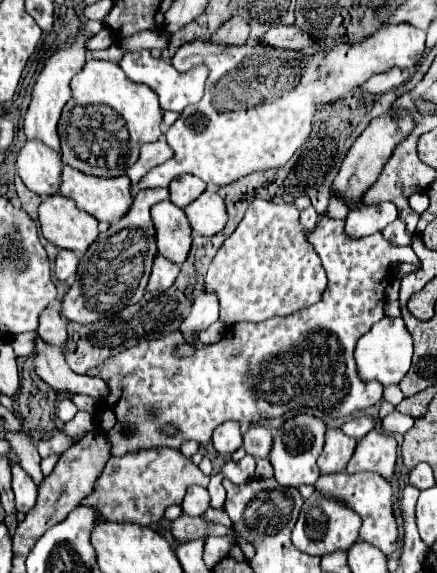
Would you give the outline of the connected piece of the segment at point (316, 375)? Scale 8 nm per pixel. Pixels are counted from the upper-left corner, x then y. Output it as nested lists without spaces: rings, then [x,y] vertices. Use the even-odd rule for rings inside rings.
[[[322,216],[322,218],[320,218],[320,222],[316,224],[316,228],[308,234],[308,240],[310,240],[310,244],[314,246],[314,250],[318,252],[318,256],[322,258],[322,266],[324,266],[324,270],[326,270],[326,274],[328,274],[328,286],[326,286],[326,290],[324,290],[320,302],[316,302],[316,304],[312,304],[312,306],[308,306],[308,308],[302,308],[302,310],[298,310],[298,312],[294,312],[294,314],[290,314],[290,316],[282,316],[282,318],[270,318],[270,320],[264,320],[264,322],[238,322],[238,324],[230,326],[228,332],[222,336],[222,340],[218,340],[218,342],[214,342],[214,344],[202,344],[202,342],[198,340],[198,336],[196,336],[192,342],[188,342],[180,330],[166,332],[162,338],[158,338],[158,340],[144,340],[144,342],[140,342],[138,346],[132,346],[132,348],[128,348],[128,350],[124,350],[124,352],[118,352],[118,354],[114,354],[114,356],[106,358],[106,362],[102,362],[102,364],[98,364],[96,368],[92,368],[92,370],[86,372],[86,374],[92,376],[92,378],[102,378],[102,380],[106,382],[108,390],[110,390],[110,394],[108,394],[104,400],[100,400],[98,410],[96,410],[96,426],[98,426],[98,430],[104,434],[104,438],[110,442],[110,456],[122,456],[122,454],[128,454],[128,452],[138,452],[138,448],[152,448],[152,446],[154,446],[154,448],[156,448],[156,446],[180,448],[182,442],[186,442],[186,440],[196,440],[196,442],[200,442],[200,444],[206,444],[206,442],[210,442],[210,438],[212,438],[212,430],[214,430],[216,426],[220,426],[222,422],[226,422],[226,420],[234,420],[234,422],[240,422],[242,426],[250,426],[250,424],[258,424],[258,422],[262,422],[262,420],[278,418],[278,416],[282,416],[282,414],[288,412],[288,410],[298,410],[298,408],[306,408],[306,406],[308,406],[308,408],[314,408],[314,410],[316,410],[318,414],[322,414],[324,418],[338,418],[338,416],[348,416],[348,414],[352,414],[352,412],[364,410],[364,408],[376,404],[376,402],[382,398],[382,384],[380,384],[380,382],[362,382],[362,380],[358,378],[358,368],[356,368],[356,362],[354,362],[354,348],[356,348],[356,342],[358,342],[358,340],[360,340],[360,338],[362,338],[378,320],[384,318],[384,310],[382,310],[384,300],[386,300],[384,290],[386,290],[386,286],[392,282],[392,266],[394,266],[398,260],[406,260],[406,262],[412,262],[412,264],[418,264],[418,266],[420,266],[420,260],[416,258],[412,246],[394,246],[394,244],[390,244],[390,242],[382,236],[382,232],[376,232],[376,234],[364,236],[364,238],[352,238],[352,236],[348,236],[346,230],[344,230],[344,220],[334,220],[334,218],[330,218],[330,216]],[[180,344],[190,344],[190,346],[194,346],[194,348],[196,348],[194,354],[192,354],[192,356],[186,356],[186,358],[178,358],[178,356],[176,356],[176,350],[178,350]],[[104,408],[108,408],[108,410],[116,416],[112,422],[108,422],[106,418],[102,418],[102,410],[104,410]],[[166,424],[172,424],[172,426],[176,428],[176,432],[174,432],[174,434],[166,434],[166,432],[164,432],[164,426],[166,426]]]

